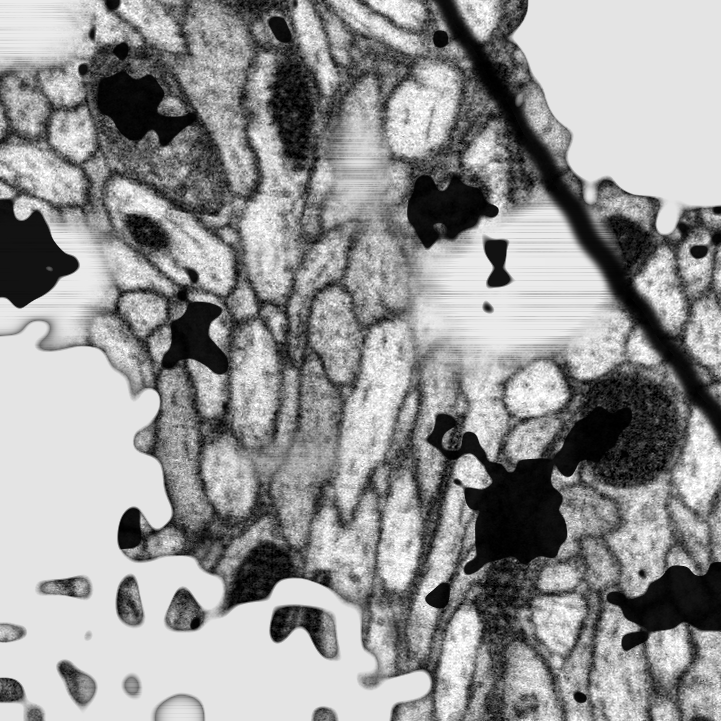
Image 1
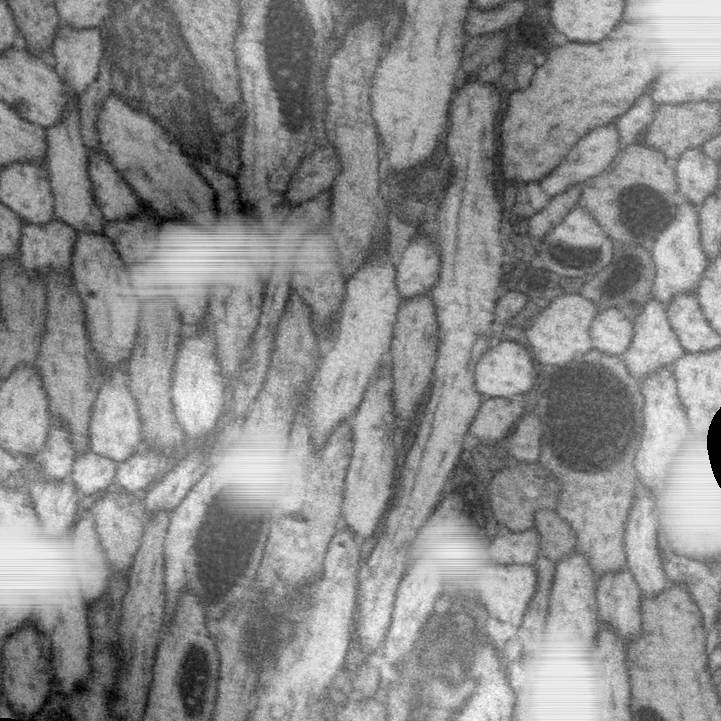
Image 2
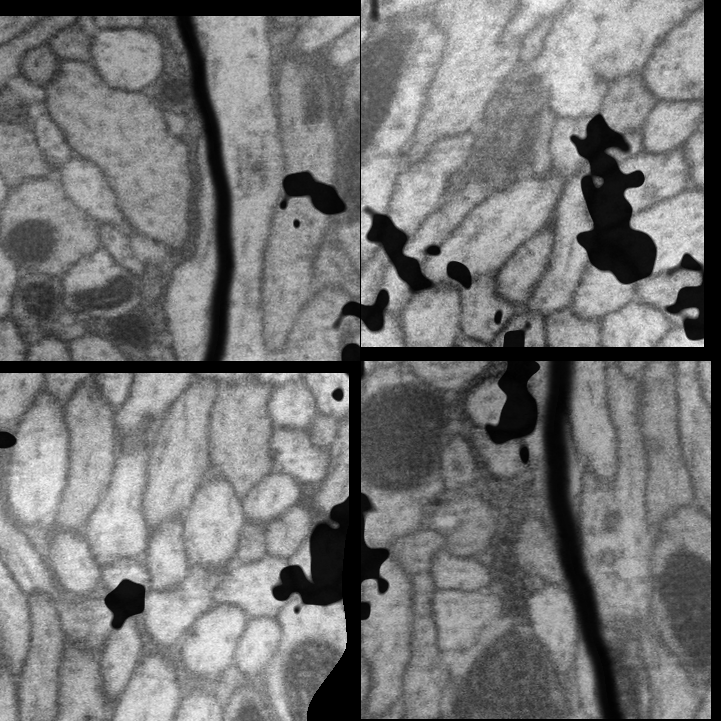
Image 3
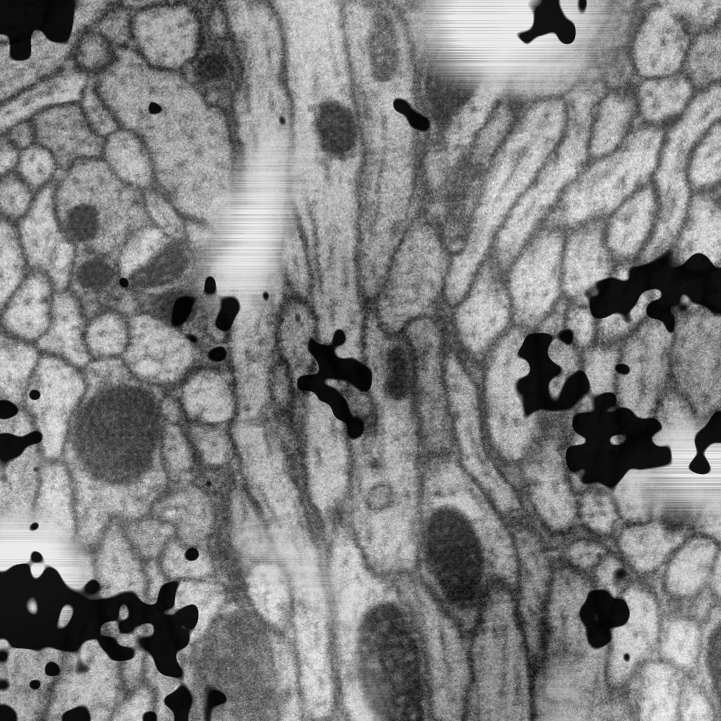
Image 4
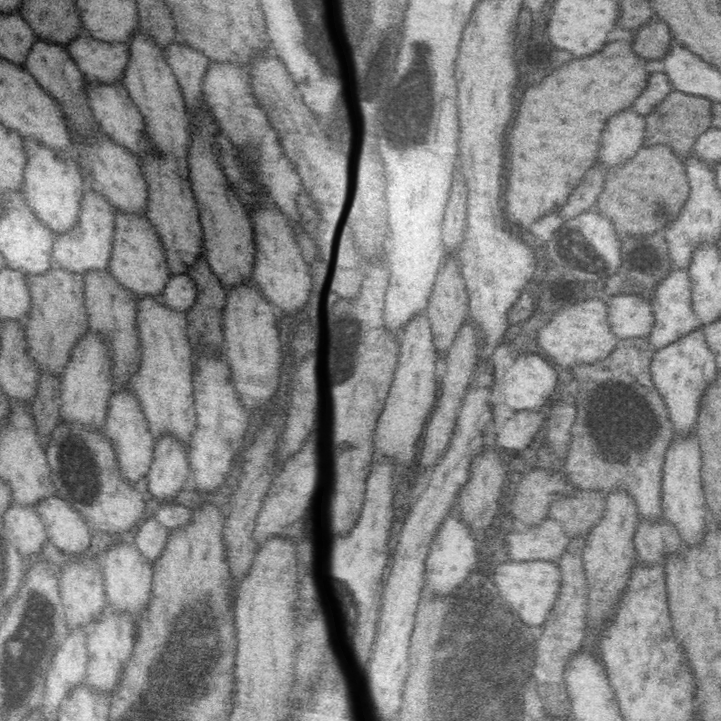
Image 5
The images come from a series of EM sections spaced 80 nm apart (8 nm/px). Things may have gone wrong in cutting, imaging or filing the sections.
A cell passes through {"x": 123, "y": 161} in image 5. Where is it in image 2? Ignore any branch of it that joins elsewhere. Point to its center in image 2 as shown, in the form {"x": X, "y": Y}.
{"x": 114, "y": 198}

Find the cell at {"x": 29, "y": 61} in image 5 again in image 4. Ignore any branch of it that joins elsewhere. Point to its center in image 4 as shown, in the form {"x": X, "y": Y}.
{"x": 711, "y": 104}

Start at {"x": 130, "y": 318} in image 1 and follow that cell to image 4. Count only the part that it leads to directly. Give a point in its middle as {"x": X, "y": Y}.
{"x": 588, "y": 263}

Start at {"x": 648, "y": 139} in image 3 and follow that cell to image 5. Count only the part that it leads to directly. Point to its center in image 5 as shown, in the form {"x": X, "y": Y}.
{"x": 8, "y": 34}

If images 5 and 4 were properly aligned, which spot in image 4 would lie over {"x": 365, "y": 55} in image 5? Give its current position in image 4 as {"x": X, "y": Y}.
{"x": 372, "y": 72}

